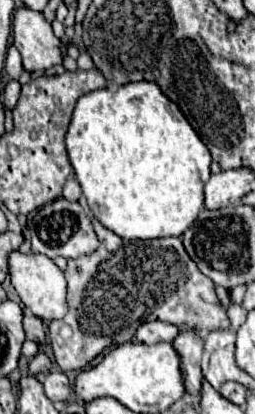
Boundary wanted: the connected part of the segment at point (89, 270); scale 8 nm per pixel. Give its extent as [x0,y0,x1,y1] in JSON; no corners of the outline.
[48,217,230,373]

